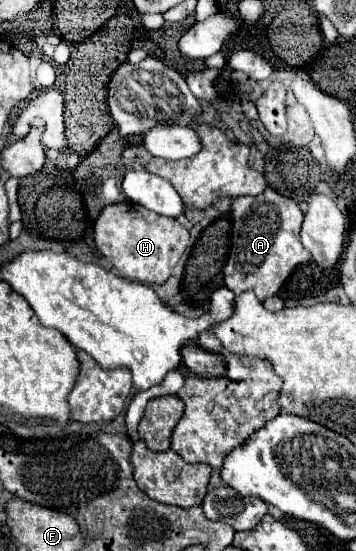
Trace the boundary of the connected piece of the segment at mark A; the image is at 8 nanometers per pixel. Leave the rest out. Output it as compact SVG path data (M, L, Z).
M267 188L259 196L241 196L231 204L233 212L233 234L231 252L223 268L225 286L235 294L253 290L259 300L275 296L289 274L299 264L307 264L311 254L303 248L299 240L299 230L303 222L303 212L295 200L277 194Z

